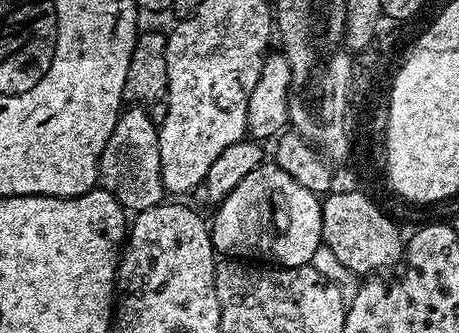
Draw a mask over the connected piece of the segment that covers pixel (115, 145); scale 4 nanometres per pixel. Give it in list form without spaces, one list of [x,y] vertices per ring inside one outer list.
[[[142,106],[123,107],[116,126],[112,126],[112,134],[108,134],[108,142],[98,163],[98,184],[117,198],[119,205],[130,214],[148,210],[164,200],[158,149],[159,125],[146,111]]]

